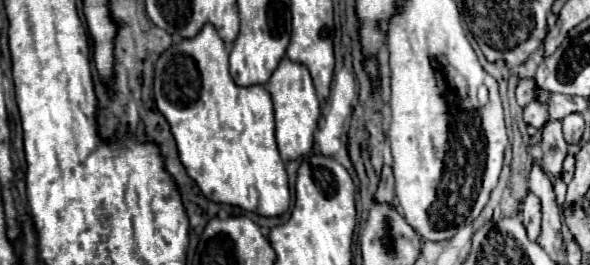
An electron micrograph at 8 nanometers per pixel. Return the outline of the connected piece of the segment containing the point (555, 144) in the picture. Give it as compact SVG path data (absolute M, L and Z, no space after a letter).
M550 120L542 130L542 168L554 176L554 192L560 206L566 200L566 184L562 180L562 162L566 158L566 148L568 144L562 136L562 124Z

